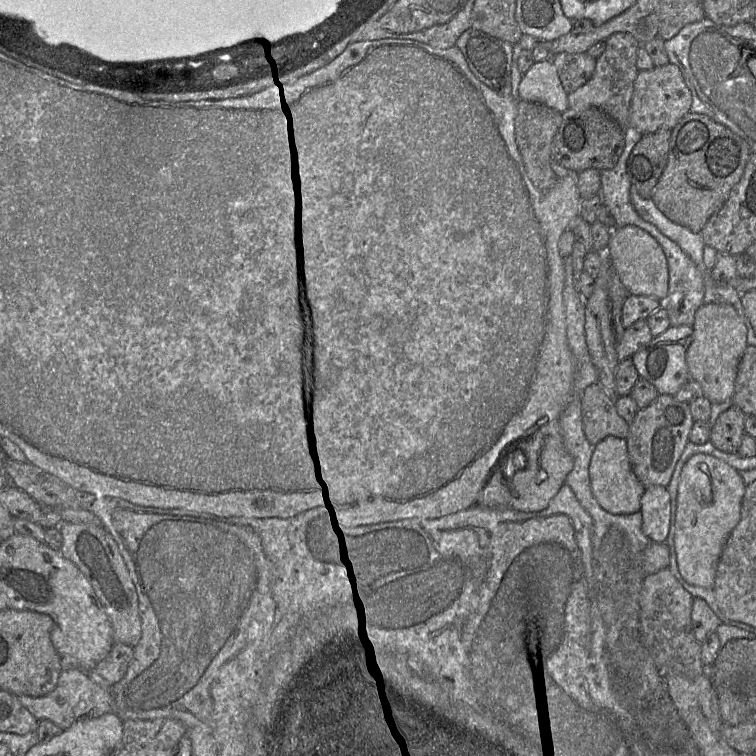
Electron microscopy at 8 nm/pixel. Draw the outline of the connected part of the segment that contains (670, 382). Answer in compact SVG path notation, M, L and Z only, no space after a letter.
M670 326L663 334L635 353L631 358L641 378L655 386L660 395L673 395L689 380L686 352L693 341L693 327Z

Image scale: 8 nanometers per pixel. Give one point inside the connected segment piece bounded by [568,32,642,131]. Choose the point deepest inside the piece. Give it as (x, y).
(611, 87)

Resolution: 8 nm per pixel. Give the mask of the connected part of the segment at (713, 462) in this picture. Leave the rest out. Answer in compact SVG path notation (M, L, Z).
M695 454L685 463L677 493L675 548L679 571L687 583L712 589L725 542L740 520L746 486L739 471L714 456Z

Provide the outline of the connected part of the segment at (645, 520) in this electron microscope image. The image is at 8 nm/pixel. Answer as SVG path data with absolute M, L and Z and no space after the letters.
M646 487L641 497L642 532L651 542L664 543L670 524L670 495L667 487Z

